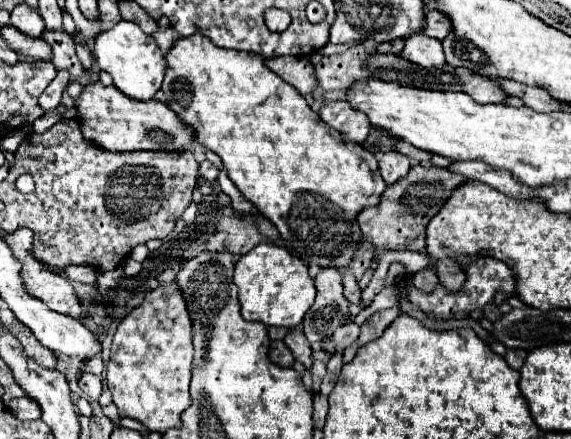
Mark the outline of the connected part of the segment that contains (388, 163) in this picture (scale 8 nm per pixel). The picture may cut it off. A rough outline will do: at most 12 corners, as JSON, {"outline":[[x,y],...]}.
{"outline":[[391,150],[379,156],[387,186],[409,172],[409,158]]}

